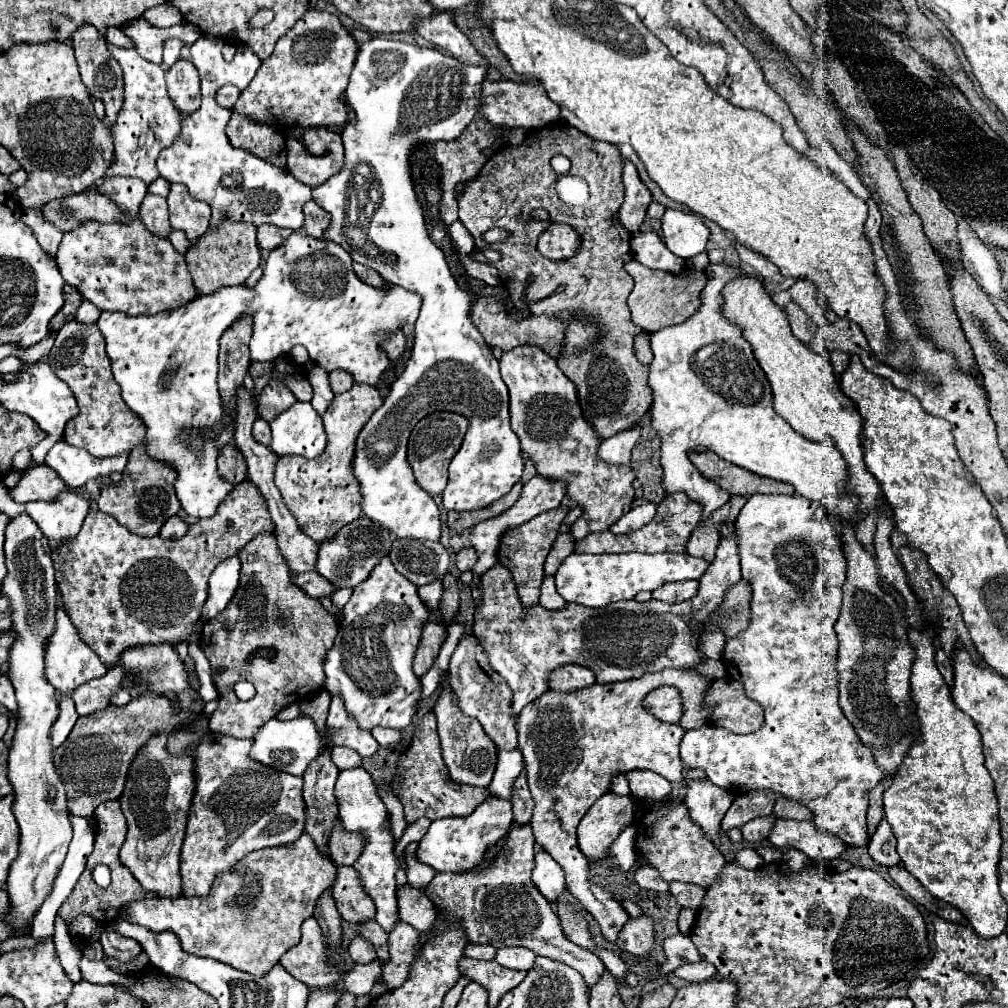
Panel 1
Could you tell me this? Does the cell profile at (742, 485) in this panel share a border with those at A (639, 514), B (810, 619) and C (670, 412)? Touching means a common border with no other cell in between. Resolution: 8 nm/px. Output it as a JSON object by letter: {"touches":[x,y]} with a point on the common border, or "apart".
{"A":"apart","B":{"touches":[771,493]},"C":{"touches":[751,471]}}

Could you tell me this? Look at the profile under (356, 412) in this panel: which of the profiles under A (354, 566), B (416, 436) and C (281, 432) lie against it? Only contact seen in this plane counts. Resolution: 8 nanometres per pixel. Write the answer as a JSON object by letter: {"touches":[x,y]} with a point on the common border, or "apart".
{"A":{"touches":[339,528]},"B":"apart","C":{"touches":[318,456]}}

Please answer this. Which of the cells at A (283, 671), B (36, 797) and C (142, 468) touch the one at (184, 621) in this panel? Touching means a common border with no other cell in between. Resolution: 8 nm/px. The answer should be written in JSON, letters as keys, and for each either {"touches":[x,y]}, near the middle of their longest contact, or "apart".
{"A":{"touches":[253,539]},"B":{"touches":[54,569]},"C":{"touches":[123,525]}}

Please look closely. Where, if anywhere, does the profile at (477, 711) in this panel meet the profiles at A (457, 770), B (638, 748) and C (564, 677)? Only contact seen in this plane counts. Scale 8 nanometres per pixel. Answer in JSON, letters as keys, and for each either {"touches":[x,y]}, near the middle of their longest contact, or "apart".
{"A":{"touches":[471,715]},"B":{"touches":[516,733]},"C":"apart"}

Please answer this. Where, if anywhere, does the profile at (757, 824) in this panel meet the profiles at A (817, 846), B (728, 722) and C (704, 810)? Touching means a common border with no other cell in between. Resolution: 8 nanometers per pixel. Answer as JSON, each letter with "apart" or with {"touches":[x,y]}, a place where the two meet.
{"A":{"touches":[770,828]},"B":"apart","C":"apart"}

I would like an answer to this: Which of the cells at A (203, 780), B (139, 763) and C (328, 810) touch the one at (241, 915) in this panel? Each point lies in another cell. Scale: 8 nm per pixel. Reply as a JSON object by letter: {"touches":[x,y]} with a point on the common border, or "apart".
{"A":{"touches":[236,864]},"B":{"touches":[169,897]},"C":{"touches":[316,845]}}

